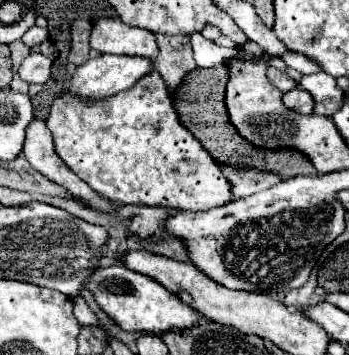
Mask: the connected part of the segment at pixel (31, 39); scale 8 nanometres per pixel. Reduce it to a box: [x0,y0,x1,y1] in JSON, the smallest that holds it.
[23,27,49,48]

